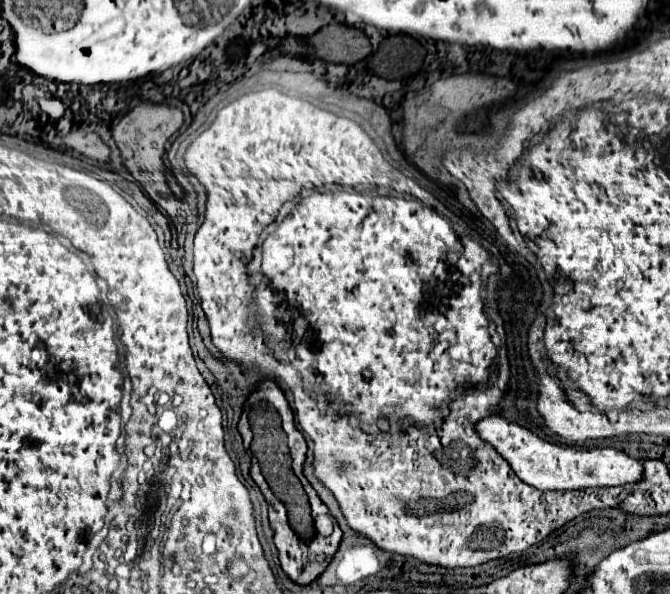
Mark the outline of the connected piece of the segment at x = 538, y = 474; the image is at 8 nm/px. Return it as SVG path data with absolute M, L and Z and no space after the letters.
M498 416L482 418L476 424L476 434L488 442L516 472L520 480L538 490L582 490L582 488L602 488L602 486L624 486L644 480L644 466L630 458L628 454L614 448L592 448L592 450L574 450L562 448L550 442L540 440L536 434L526 428L508 422Z

